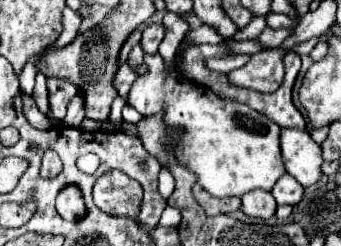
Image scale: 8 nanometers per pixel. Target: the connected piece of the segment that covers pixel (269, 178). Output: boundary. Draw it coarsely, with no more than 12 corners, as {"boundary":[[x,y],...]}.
{"boundary":[[144,54],[128,95],[214,197],[272,191],[280,127]]}

